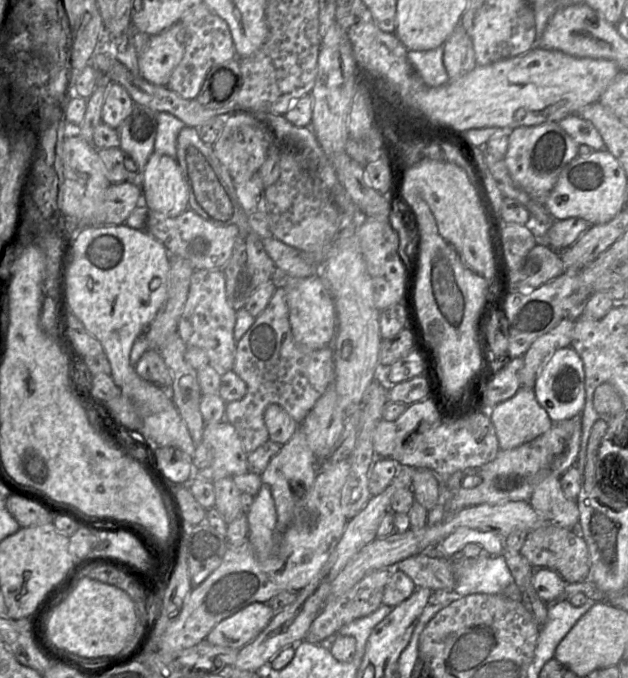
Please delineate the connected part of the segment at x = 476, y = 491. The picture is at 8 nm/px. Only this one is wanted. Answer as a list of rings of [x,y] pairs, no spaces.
[[[581,414],[553,423],[544,434],[516,448],[500,449],[491,462],[478,468],[480,483],[473,488],[451,492],[446,508],[455,512],[481,504],[503,504],[510,501],[529,501],[535,487],[549,476],[561,477],[576,464],[582,433]]]

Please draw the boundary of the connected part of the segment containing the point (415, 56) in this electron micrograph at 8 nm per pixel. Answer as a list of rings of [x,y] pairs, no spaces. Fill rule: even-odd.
[[[443,46],[427,51],[408,50],[410,63],[427,86],[439,87],[450,81],[443,61],[443,50]]]

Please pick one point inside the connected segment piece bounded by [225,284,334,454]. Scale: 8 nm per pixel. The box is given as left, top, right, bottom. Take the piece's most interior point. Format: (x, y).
(277, 369)

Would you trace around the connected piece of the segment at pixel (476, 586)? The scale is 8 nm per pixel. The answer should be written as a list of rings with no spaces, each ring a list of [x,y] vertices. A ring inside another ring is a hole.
[[[483,552],[478,557],[470,557],[473,559],[451,560],[457,583],[454,592],[462,596],[470,594],[503,594],[503,591],[513,583],[515,583],[510,568],[502,554],[492,556]]]

